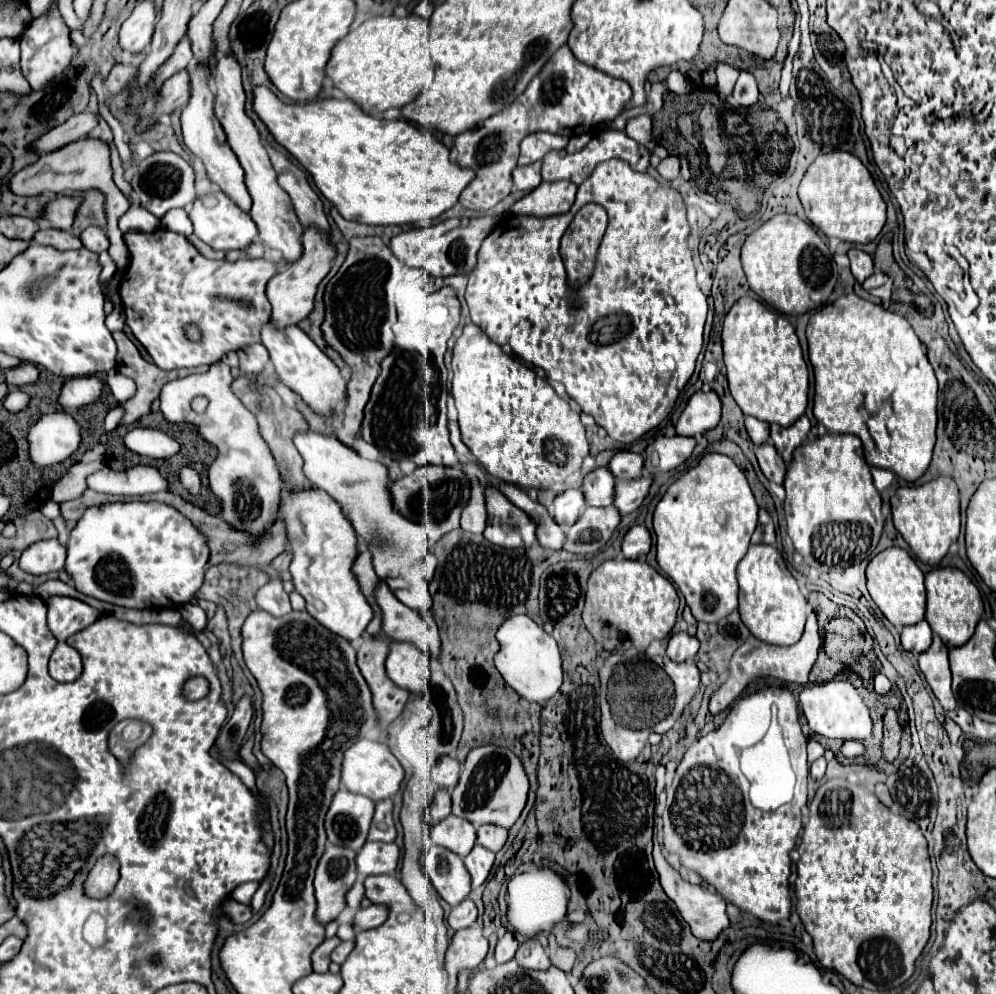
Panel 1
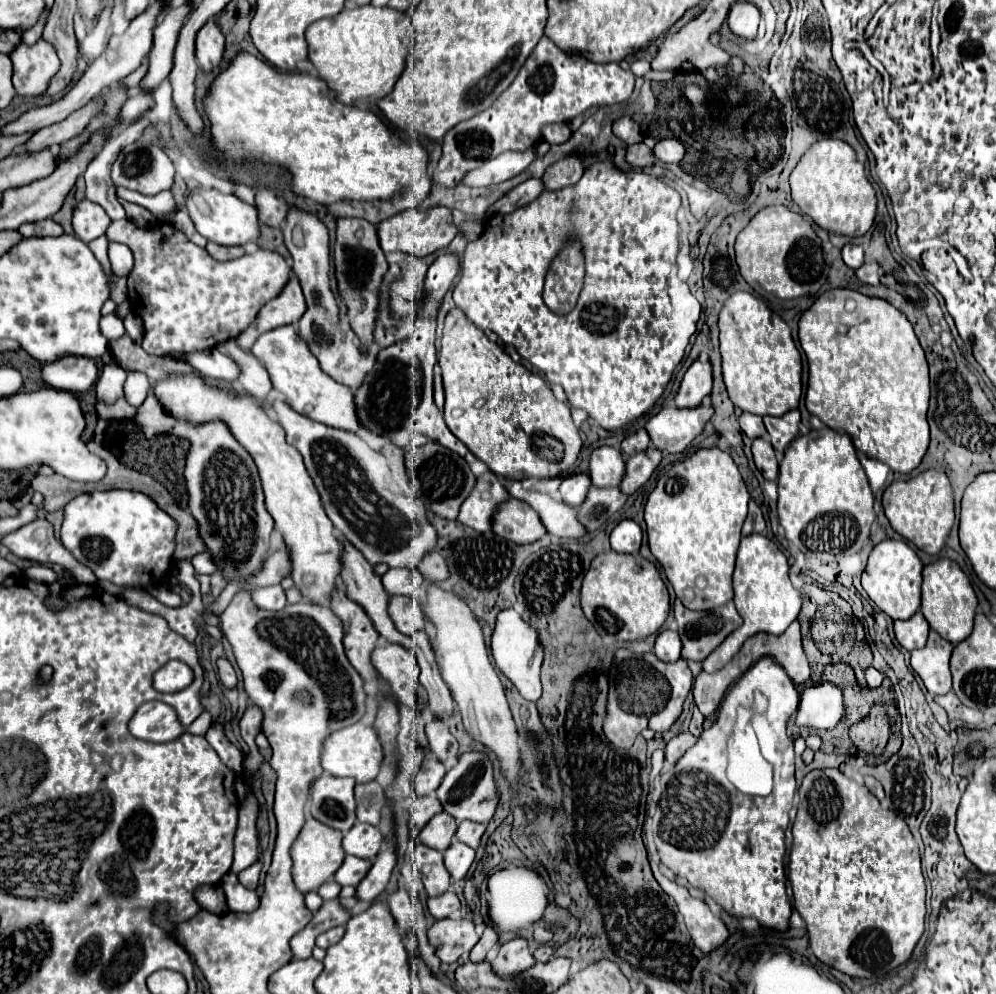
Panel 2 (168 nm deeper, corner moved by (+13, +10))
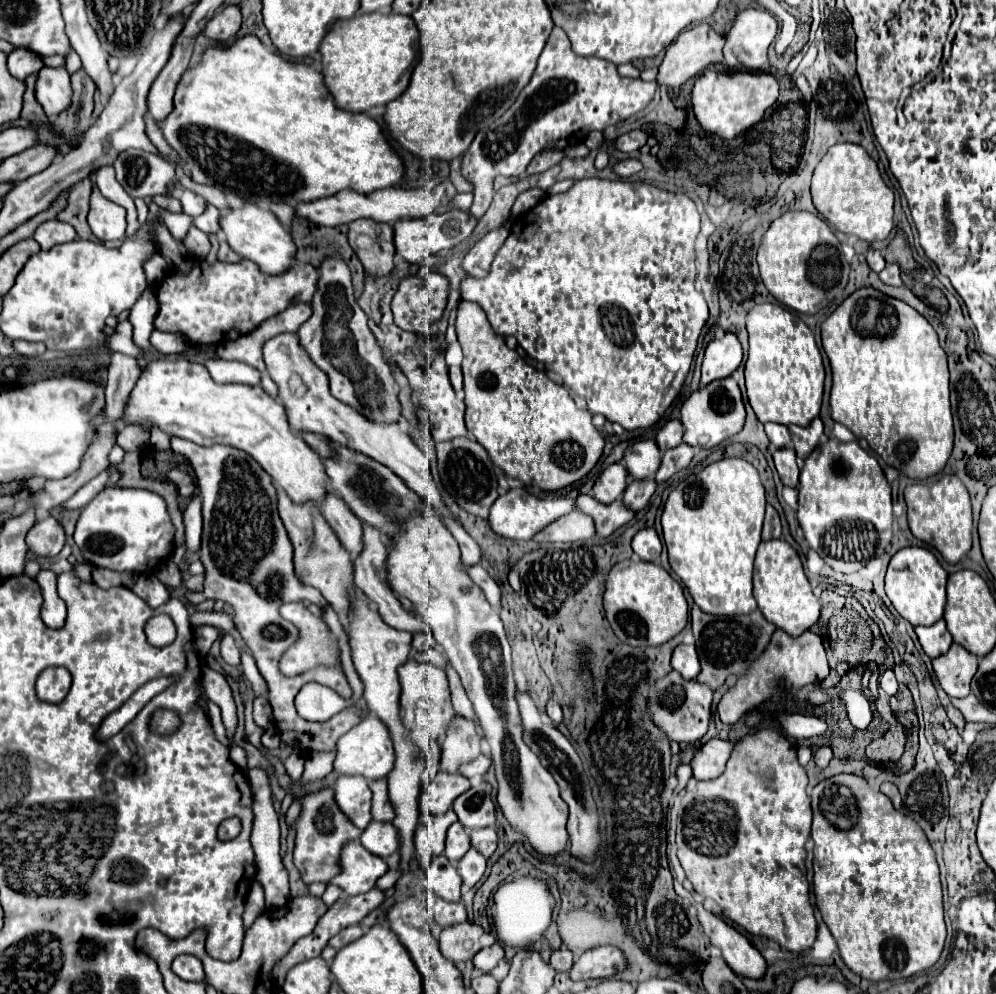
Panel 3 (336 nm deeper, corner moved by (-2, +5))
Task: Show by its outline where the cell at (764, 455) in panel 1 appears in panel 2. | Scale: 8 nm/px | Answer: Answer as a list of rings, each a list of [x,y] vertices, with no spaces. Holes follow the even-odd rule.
[[[759,437],[759,439],[753,441],[753,449],[751,451],[753,451],[755,465],[761,471],[761,475],[765,479],[771,479],[771,481],[777,479],[777,475],[779,475],[779,463],[775,459],[775,451],[773,451],[771,443],[767,439]]]

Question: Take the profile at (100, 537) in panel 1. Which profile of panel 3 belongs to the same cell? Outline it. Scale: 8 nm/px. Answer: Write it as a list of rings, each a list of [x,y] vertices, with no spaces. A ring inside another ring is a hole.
[[[106,486],[80,514],[74,542],[82,558],[98,568],[144,574],[156,570],[174,552],[174,524],[168,506],[148,490]]]

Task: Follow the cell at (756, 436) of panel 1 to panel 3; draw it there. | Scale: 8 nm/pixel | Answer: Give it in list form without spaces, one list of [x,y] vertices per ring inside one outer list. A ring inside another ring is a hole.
[[[768,422],[768,424],[764,424],[764,428],[766,428],[766,434],[768,434],[768,440],[770,440],[776,448],[784,448],[784,446],[790,446],[790,444],[792,444],[792,442],[790,442],[790,432],[788,432],[786,426]]]

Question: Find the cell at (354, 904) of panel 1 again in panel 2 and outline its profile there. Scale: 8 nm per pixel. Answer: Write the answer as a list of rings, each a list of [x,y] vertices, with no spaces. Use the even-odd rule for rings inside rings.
[[[327,881],[327,883],[323,883],[321,887],[319,887],[319,895],[321,895],[321,899],[323,901],[329,901],[329,899],[335,899],[337,895],[339,895],[339,891],[341,891],[341,887],[337,885],[337,883],[331,883],[331,881]]]

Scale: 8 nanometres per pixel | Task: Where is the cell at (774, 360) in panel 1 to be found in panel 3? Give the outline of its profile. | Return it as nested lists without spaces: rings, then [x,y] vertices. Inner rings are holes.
[[[756,304],[746,316],[750,338],[744,368],[746,394],[756,418],[784,426],[808,426],[818,416],[824,394],[824,364],[812,330],[780,304]]]

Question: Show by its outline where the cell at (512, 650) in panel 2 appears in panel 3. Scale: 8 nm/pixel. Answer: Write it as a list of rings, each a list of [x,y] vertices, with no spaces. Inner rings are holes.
[[[554,698],[548,700],[548,704],[546,704],[546,714],[548,714],[548,718],[550,718],[554,724],[560,724],[560,722],[562,722],[562,708],[560,708],[560,704],[558,704]]]

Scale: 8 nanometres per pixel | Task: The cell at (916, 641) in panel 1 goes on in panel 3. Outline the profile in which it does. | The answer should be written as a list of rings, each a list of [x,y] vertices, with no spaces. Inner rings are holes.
[[[938,620],[938,622],[932,624],[932,626],[916,626],[914,632],[916,632],[918,642],[922,644],[924,652],[926,652],[930,658],[938,658],[940,654],[948,652],[950,644],[952,644],[952,636],[950,636],[950,632],[946,630],[944,620]]]

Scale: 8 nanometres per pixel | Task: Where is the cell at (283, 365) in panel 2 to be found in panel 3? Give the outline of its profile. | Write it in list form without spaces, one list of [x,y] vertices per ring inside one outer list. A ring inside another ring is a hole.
[[[280,334],[268,340],[264,344],[264,362],[270,378],[276,382],[280,390],[280,400],[286,408],[292,430],[296,432],[310,430],[316,434],[326,434],[330,436],[330,440],[370,456],[372,460],[388,466],[394,474],[398,474],[408,484],[410,490],[418,492],[440,514],[450,516],[448,508],[442,504],[442,496],[436,484],[424,476],[430,470],[430,466],[426,462],[426,456],[410,440],[410,436],[402,434],[396,422],[376,424],[374,420],[360,416],[360,412],[356,412],[354,408],[348,408],[348,404],[342,404],[340,400],[336,400],[330,394],[326,372],[320,372],[320,368],[316,368],[316,364],[308,360],[308,354],[304,354],[304,348],[300,348],[300,340],[296,340],[296,334]]]

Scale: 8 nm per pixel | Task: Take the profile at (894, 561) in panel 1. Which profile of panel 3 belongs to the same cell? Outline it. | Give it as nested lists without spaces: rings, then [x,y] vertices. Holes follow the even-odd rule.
[[[906,546],[898,550],[886,572],[886,596],[890,598],[892,606],[896,612],[908,620],[912,626],[930,626],[936,620],[942,618],[944,614],[944,604],[946,604],[946,570],[938,564],[936,556],[918,546]]]

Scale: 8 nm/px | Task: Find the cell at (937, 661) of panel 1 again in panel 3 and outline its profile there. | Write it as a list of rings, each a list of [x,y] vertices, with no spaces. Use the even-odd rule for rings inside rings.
[[[954,642],[946,654],[932,660],[932,668],[950,698],[964,698],[970,694],[970,680],[978,668],[978,658]]]

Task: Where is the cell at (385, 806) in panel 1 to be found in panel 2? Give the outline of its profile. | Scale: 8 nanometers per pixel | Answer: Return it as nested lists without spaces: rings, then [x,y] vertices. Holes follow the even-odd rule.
[[[377,781],[355,785],[355,801],[357,801],[357,821],[379,825],[381,809],[387,803],[383,787]]]

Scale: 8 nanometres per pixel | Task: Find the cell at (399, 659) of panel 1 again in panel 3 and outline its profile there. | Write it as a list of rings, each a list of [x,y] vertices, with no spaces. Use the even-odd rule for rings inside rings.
[[[408,660],[398,668],[402,694],[400,694],[400,716],[408,730],[408,736],[414,744],[424,748],[428,740],[444,740],[446,728],[450,724],[450,718],[454,716],[452,704],[450,704],[450,692],[448,692],[448,678],[446,674],[432,666],[418,660]]]

